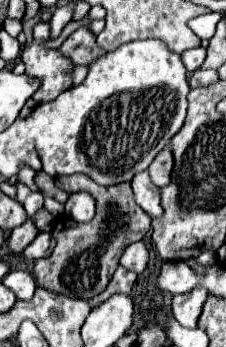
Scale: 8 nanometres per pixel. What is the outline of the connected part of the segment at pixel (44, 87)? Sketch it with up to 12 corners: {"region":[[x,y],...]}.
{"region":[[50,24],[33,28],[34,44],[20,54],[26,74],[42,80],[32,96],[50,102],[72,86],[74,64],[42,46]]}

